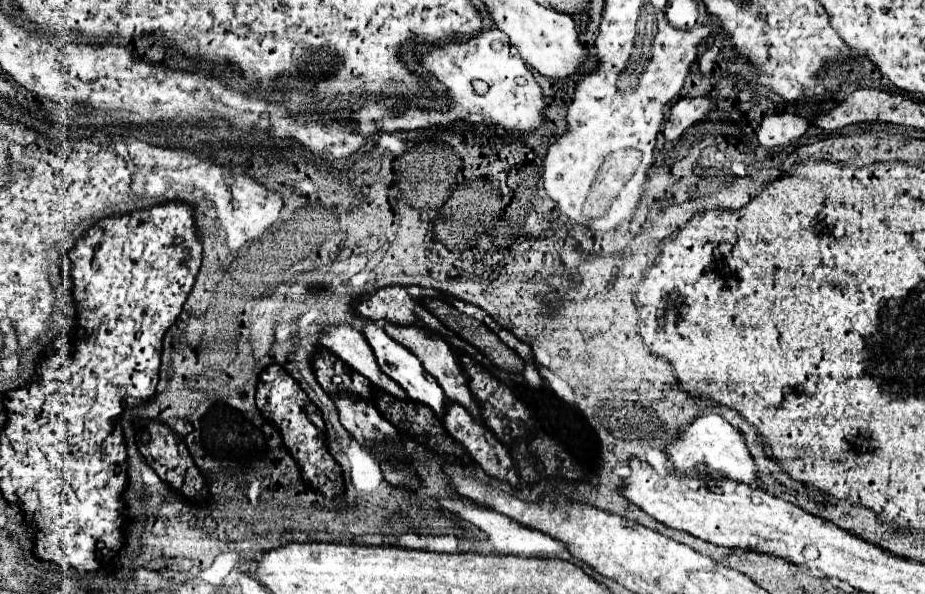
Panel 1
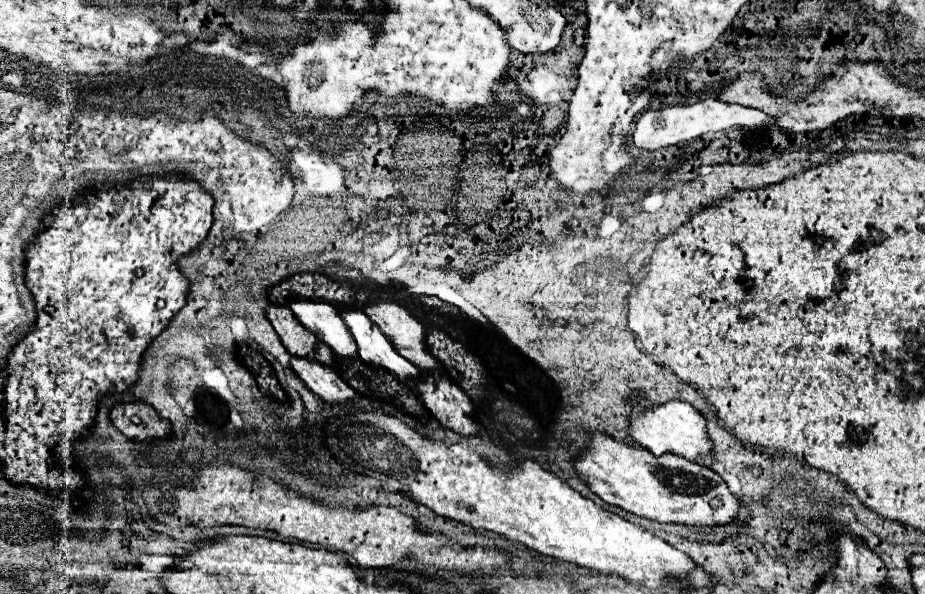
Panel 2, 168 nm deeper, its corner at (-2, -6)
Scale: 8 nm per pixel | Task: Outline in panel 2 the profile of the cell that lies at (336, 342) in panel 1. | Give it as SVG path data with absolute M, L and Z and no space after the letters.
M295 300L289 304L289 308L297 316L297 320L309 332L313 332L325 344L329 344L329 348L333 348L335 354L347 358L357 356L357 346L353 346L349 330L345 328L343 320L337 316L337 310L329 302Z

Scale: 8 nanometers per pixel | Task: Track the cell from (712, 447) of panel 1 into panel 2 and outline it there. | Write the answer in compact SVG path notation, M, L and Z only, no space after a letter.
M633 390L627 398L627 406L631 410L629 416L629 436L641 444L643 448L651 450L655 456L661 456L665 452L683 456L687 460L695 460L697 456L703 456L707 460L707 466L711 466L711 446L709 436L705 436L705 418L689 404L681 400L669 400L663 404L651 404L643 390Z

